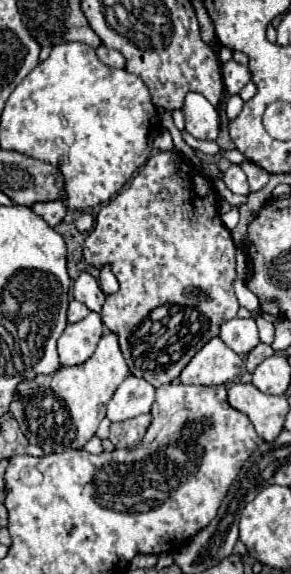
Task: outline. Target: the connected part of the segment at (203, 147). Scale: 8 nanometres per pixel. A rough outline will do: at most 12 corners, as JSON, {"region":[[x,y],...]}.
{"region":[[187,130],[181,132],[183,140],[197,152],[217,154],[217,142],[193,138]]}

